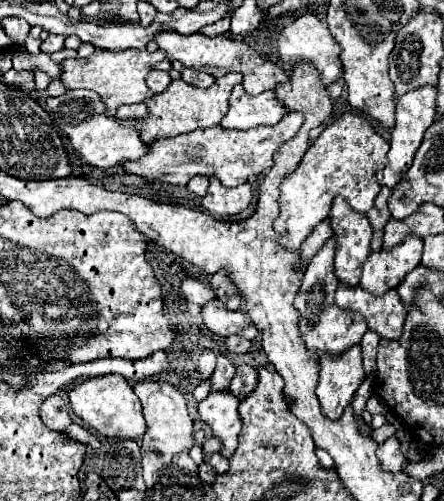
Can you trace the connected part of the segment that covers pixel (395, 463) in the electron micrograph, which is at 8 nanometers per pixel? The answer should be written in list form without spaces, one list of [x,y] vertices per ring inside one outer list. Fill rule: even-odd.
[[[389,437],[385,443],[381,443],[377,447],[377,459],[379,459],[379,465],[383,471],[389,471],[389,473],[401,471],[401,467],[405,465],[405,459],[399,451],[397,437]]]

